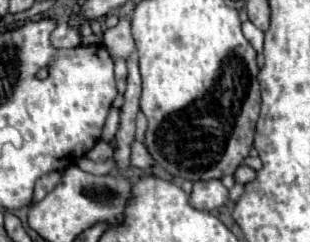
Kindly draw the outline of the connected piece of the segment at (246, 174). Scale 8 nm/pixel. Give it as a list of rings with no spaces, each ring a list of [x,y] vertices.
[[[241,165],[237,171],[235,171],[235,179],[239,181],[239,183],[251,183],[253,179],[257,177],[257,171],[255,169],[251,169],[249,165]]]

